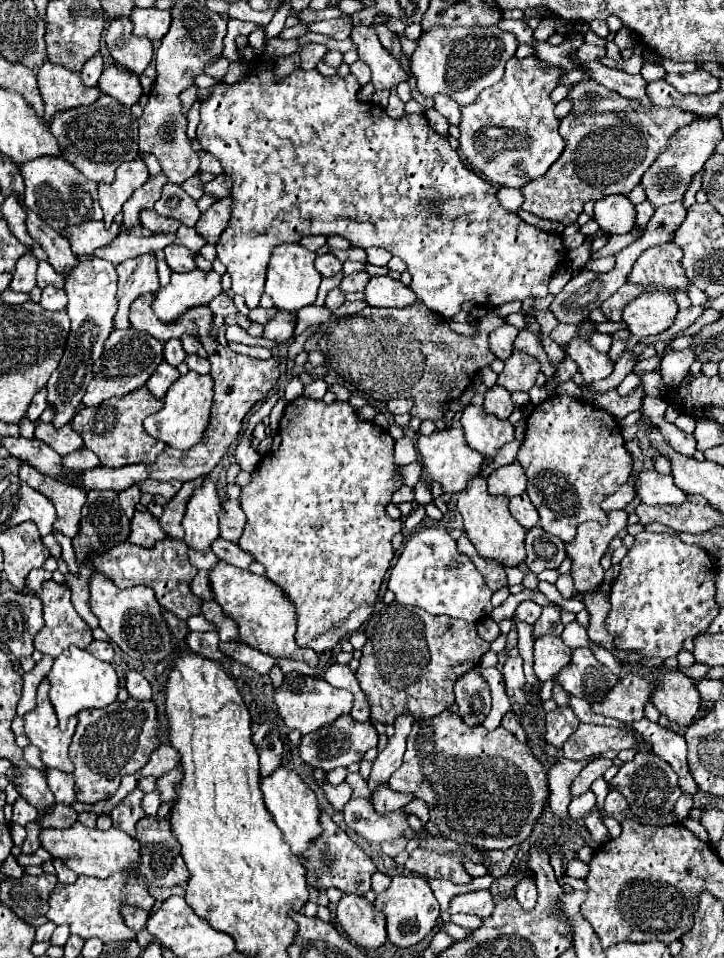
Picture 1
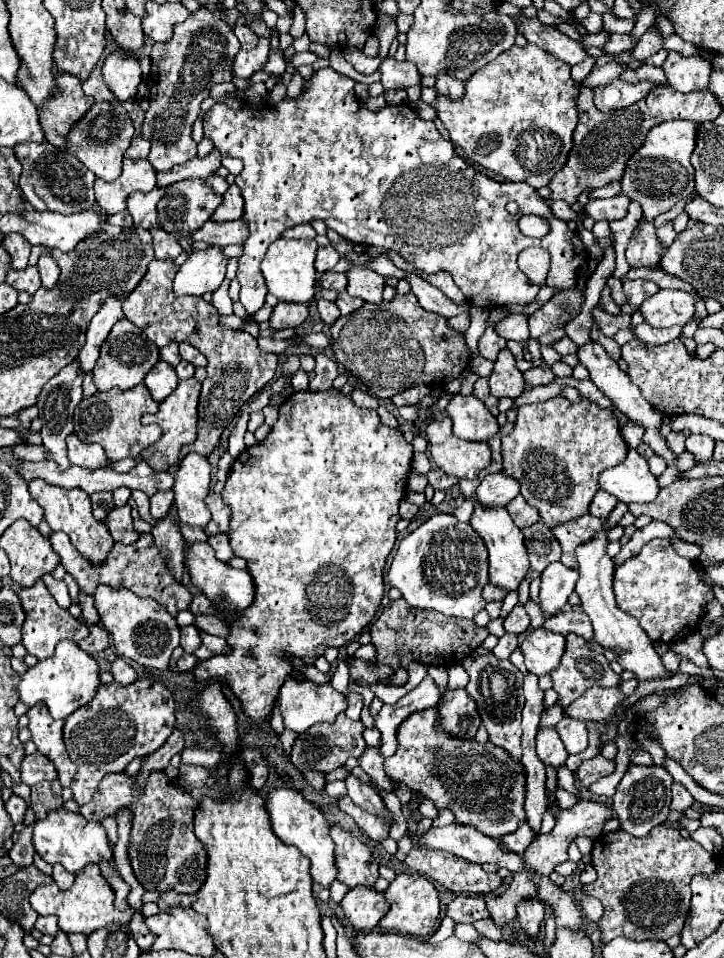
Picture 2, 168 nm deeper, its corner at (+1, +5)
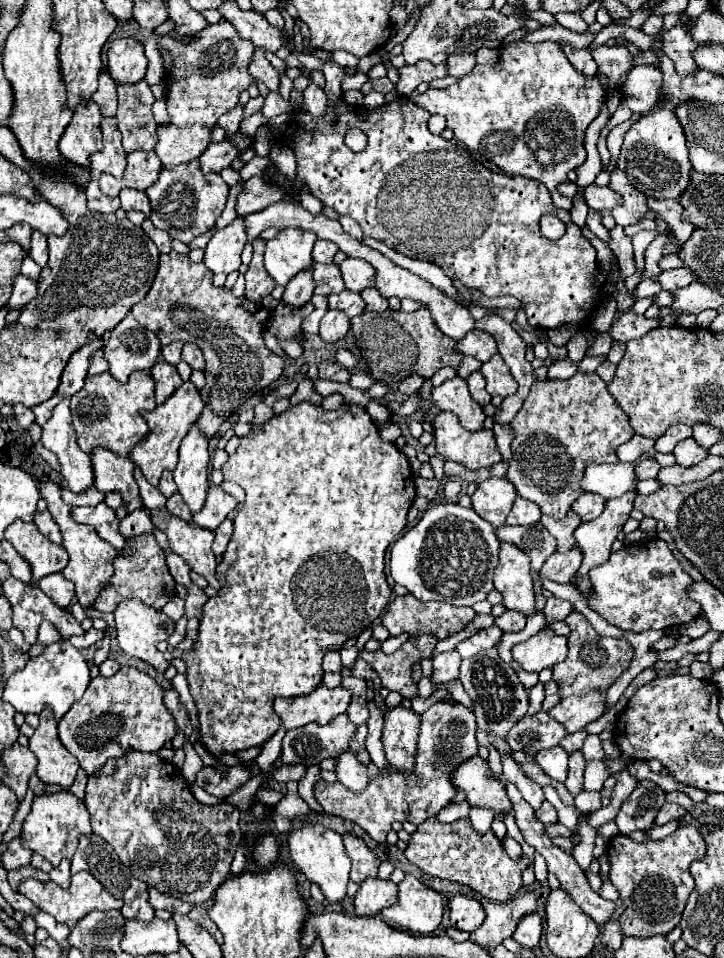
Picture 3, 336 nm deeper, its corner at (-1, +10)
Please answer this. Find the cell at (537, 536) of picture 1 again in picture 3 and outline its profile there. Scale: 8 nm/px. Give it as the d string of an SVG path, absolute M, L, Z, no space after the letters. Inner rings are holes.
M540 524L534 526L500 526L496 528L496 536L500 540L516 544L522 552L526 552L532 560L532 570L538 572L548 556L556 552L556 540L548 536L546 528Z

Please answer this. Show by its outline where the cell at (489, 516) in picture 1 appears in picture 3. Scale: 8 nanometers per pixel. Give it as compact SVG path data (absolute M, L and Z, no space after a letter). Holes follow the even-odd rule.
M500 542L500 562L494 572L494 588L504 596L502 604L508 610L518 610L526 616L534 614L534 590L532 590L532 576L530 576L530 560L514 544Z

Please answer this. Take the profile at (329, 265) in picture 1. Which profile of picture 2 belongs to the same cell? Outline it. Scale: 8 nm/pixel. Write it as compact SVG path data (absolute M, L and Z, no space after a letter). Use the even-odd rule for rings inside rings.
M332 245L318 247L314 267L316 267L318 273L324 273L324 271L330 271L330 269L338 263L338 259L340 259L340 255L338 255L338 251L336 251Z

